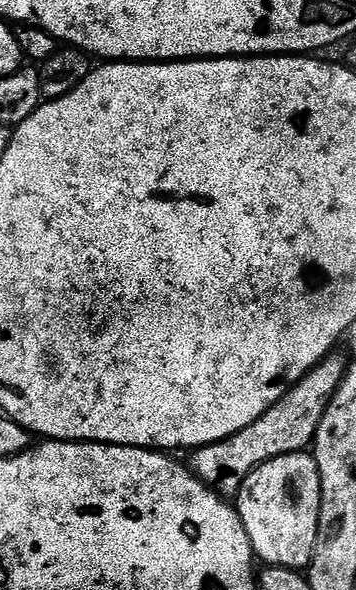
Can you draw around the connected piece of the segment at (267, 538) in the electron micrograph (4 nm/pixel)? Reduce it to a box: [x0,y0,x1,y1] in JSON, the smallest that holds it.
[237,452,321,572]

